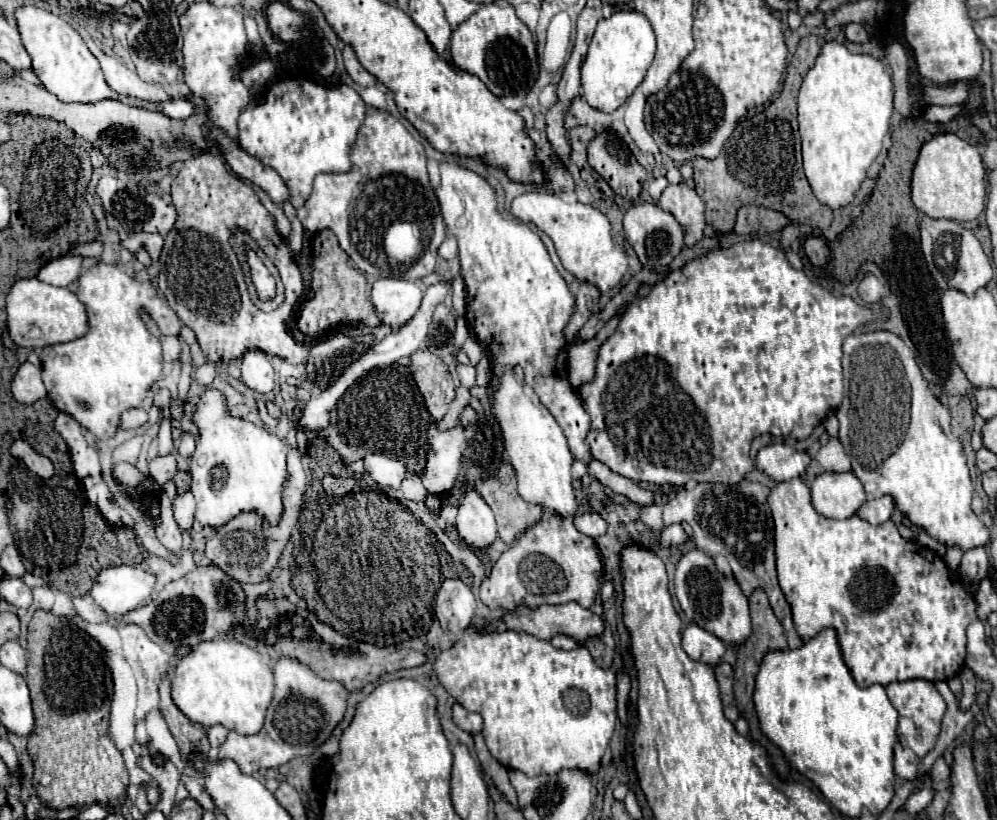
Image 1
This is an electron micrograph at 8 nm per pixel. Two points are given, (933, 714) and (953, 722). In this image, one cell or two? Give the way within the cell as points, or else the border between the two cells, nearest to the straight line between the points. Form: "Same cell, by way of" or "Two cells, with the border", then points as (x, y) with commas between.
Two cells, with the border (918, 778), (921, 762), (934, 748), (941, 731), (945, 712), (947, 711), (947, 703), (939, 694), (935, 683)

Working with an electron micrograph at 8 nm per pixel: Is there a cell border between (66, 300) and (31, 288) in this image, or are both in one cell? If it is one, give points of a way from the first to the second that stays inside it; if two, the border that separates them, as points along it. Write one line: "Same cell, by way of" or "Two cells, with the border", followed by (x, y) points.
Same cell, by way of (53, 291)

